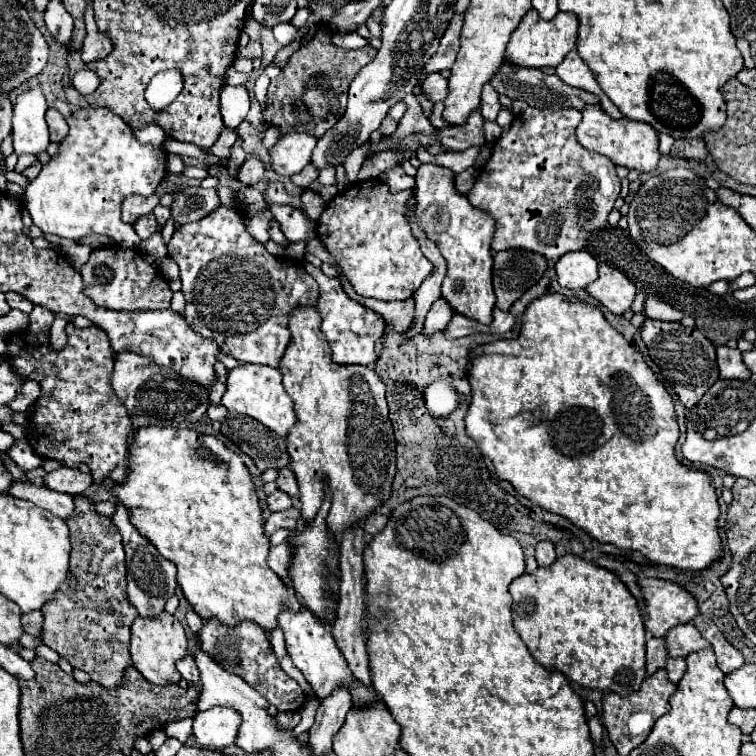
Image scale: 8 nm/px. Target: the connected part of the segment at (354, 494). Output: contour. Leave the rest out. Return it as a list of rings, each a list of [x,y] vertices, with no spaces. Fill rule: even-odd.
[[[296,305],[288,329],[290,343],[278,369],[298,417],[286,435],[286,451],[300,489],[302,519],[310,521],[318,513],[318,505],[324,499],[324,479],[328,479],[332,507],[326,521],[328,529],[340,537],[352,521],[366,519],[392,493],[396,439],[388,419],[384,383],[366,365],[338,365],[332,361],[330,345],[320,331],[316,305]]]

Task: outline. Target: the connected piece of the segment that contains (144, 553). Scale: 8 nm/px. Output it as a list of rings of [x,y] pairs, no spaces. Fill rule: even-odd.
[[[118,505],[116,513],[112,515],[112,523],[120,529],[122,541],[124,541],[124,549],[126,549],[126,591],[128,591],[128,601],[136,607],[140,617],[156,617],[164,611],[166,601],[174,595],[178,583],[176,583],[176,567],[166,561],[164,557],[160,557],[160,553],[156,551],[156,547],[150,541],[144,541],[144,537],[140,537],[136,533],[136,527],[128,521],[128,509],[124,509],[122,505]]]

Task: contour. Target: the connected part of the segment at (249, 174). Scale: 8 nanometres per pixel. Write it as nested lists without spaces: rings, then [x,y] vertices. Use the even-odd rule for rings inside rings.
[[[252,155],[242,163],[242,185],[256,185],[264,177],[264,165]]]

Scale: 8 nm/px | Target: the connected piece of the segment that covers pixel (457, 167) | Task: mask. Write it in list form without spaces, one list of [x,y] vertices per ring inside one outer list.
[[[466,149],[464,153],[442,153],[442,155],[430,155],[428,151],[420,151],[418,159],[422,163],[434,163],[434,165],[440,165],[440,167],[448,167],[450,171],[454,173],[460,173],[468,167],[474,165],[476,161],[476,155],[478,155],[480,149]]]

